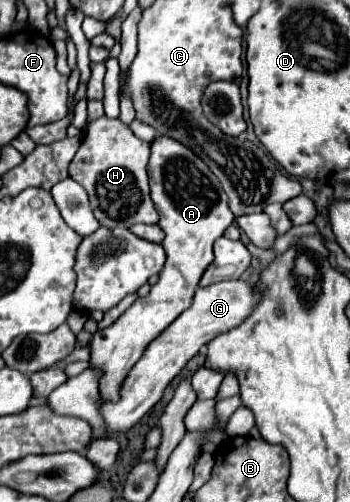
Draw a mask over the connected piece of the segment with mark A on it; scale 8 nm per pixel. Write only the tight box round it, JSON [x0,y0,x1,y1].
[90,136,234,400]

